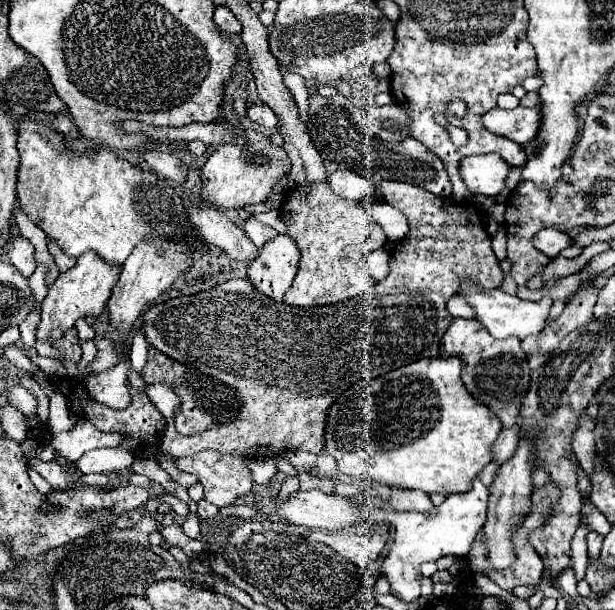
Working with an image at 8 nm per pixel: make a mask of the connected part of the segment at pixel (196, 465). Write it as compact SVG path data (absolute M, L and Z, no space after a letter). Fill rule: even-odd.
M201 451L195 457L177 459L175 465L181 471L197 475L201 485L205 487L203 497L209 503L217 505L217 507L229 507L229 505L233 505L237 501L237 497L241 497L241 495L251 491L251 473L247 469L247 459L241 457L241 455L221 455L217 451Z

